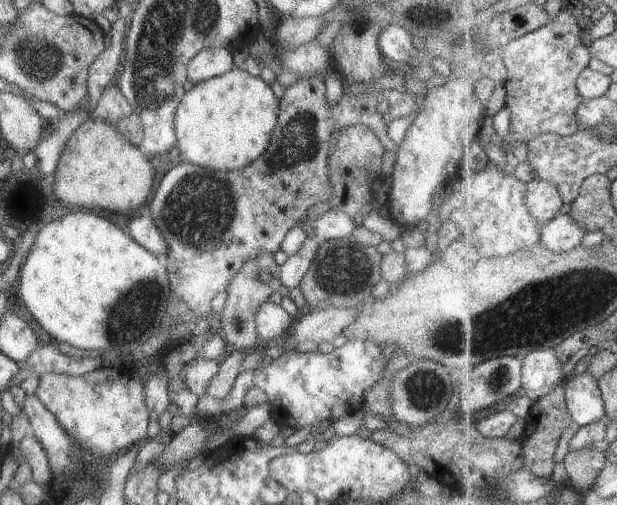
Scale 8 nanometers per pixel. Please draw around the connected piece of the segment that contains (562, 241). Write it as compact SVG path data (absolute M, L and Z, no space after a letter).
M559 214L545 224L542 224L540 231L540 242L524 248L524 250L532 250L536 246L546 246L550 252L568 252L580 247L585 241L586 228L582 228L572 214Z

